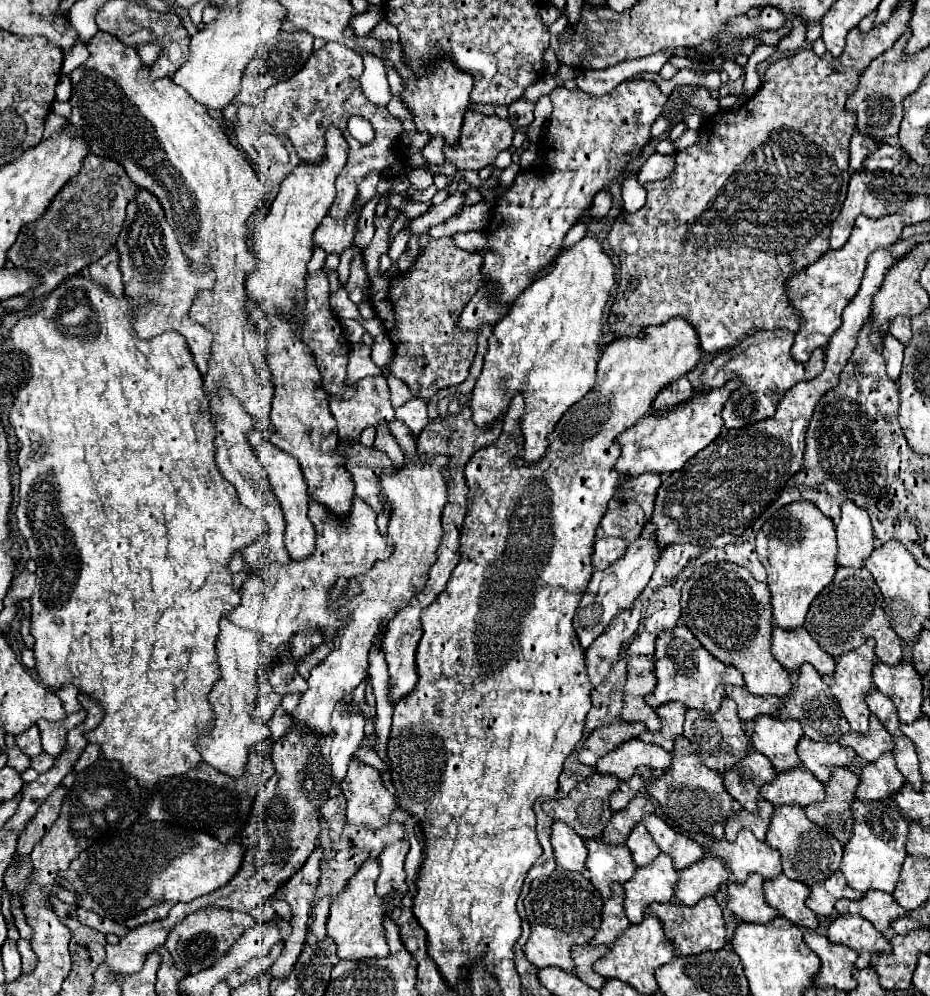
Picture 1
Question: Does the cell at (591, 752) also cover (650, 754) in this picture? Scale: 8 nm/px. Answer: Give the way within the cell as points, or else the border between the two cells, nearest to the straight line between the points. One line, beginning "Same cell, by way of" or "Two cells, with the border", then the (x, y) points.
Two cells, with the border (594, 769), (596, 768), (596, 763), (604, 755), (621, 747), (622, 743), (638, 738)

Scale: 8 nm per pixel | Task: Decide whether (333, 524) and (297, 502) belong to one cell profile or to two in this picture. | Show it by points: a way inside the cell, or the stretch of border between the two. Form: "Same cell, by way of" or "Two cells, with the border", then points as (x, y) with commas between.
Two cells, with the border (291, 558), (293, 560), (302, 560), (311, 556), (314, 552), (316, 534), (313, 523), (309, 518), (309, 500), (311, 498)

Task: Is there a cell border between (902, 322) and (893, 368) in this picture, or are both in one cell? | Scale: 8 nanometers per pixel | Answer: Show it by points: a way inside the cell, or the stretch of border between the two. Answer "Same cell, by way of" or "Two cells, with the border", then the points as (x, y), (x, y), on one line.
Two cells, with the border (889, 334), (892, 335), (892, 337), (895, 337), (898, 341), (900, 341), (900, 343), (902, 343), (902, 345), (905, 346)

